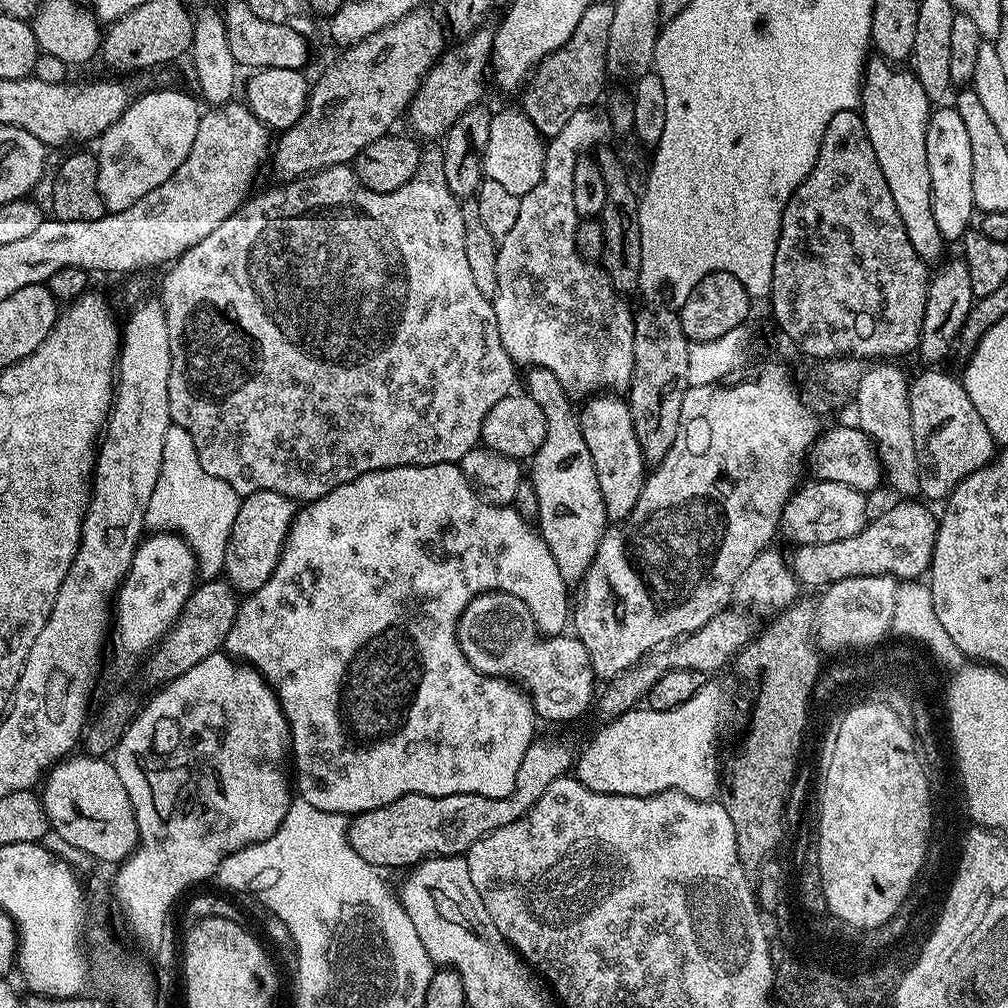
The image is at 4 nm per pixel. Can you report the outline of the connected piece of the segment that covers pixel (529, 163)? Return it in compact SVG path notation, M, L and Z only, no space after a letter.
M519 107L497 111L490 122L490 136L482 157L485 177L499 182L504 189L510 190L510 194L522 197L538 184L544 173L545 147L545 137Z

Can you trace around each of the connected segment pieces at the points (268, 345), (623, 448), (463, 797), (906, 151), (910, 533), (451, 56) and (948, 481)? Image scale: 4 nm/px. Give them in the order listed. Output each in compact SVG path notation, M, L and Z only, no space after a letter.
M421 159L418 170L410 178L410 182L406 182L406 186L402 186L393 192L369 192L367 190L356 192L356 188L358 189L356 173L347 164L335 164L329 168L321 168L318 172L309 172L307 176L289 179L285 184L288 184L285 188L272 188L269 192L262 193L261 196L254 197L255 195L253 195L251 198L245 199L244 203L231 216L227 216L217 228L210 230L210 234L206 234L206 238L202 238L202 242L198 242L193 248L187 248L181 256L176 257L174 263L169 267L173 268L160 280L158 299L162 310L166 314L166 334L170 344L169 421L182 426L182 430L186 430L186 434L190 434L190 438L198 450L198 462L202 462L202 470L206 470L206 474L226 482L234 491L240 493L241 497L249 496L252 492L256 492L261 488L262 490L274 490L278 494L289 496L297 502L311 502L322 498L330 490L334 490L338 486L342 486L346 482L374 470L459 462L470 449L477 447L480 439L480 427L486 414L494 406L494 402L502 402L502 398L506 398L513 391L512 383L515 380L517 383L518 372L516 376L516 371L518 371L518 368L514 361L508 357L500 342L491 299L486 294L482 294L482 290L478 290L470 266L466 262L464 219L460 209L461 201L450 190L450 186L446 186L443 159Z
M593 394L583 401L584 409L579 409L580 433L594 458L594 474L598 474L598 490L602 490L602 502L609 521L622 522L638 506L638 498L644 489L646 465L644 455L638 446L638 434L634 434L634 418L630 418L627 399L616 394Z
M537 738L526 750L522 766L518 766L518 778L514 790L506 798L486 798L478 794L450 794L427 796L406 794L378 810L361 812L351 817L348 826L350 846L366 858L375 868L411 869L430 856L464 856L474 842L502 826L510 826L525 816L546 794L546 790L559 776L567 776L574 768L574 748L564 740Z
M872 58L864 65L858 111L864 117L870 146L874 146L874 154L878 154L878 166L882 166L882 174L886 174L886 186L890 186L890 194L894 194L894 206L898 206L902 226L906 226L906 234L910 234L910 246L918 250L925 262L939 261L945 255L946 241L934 220L930 162L926 162L926 130L934 111L926 92L912 70L897 66L891 60Z
M904 498L893 508L888 508L880 517L873 519L854 538L842 538L838 542L825 544L801 544L795 549L796 553L790 556L790 567L793 576L805 589L816 588L823 590L834 582L842 582L854 576L890 576L897 581L912 580L915 576L923 577L929 571L932 562L932 551L936 541L938 527L937 517L927 508L927 503L919 504L919 499Z
M481 26L475 32L463 37L457 48L449 47L440 53L429 72L424 75L420 89L412 97L406 109L406 120L412 123L415 135L443 137L456 119L468 108L481 103L480 95L484 92L484 72L489 71L492 55L494 32L491 27Z
M924 370L921 376L912 376L908 386L908 401L910 402L910 422L912 423L912 437L914 450L918 458L918 478L920 479L920 492L928 495L929 501L943 501L956 489L958 482L962 482L974 470L982 470L991 464L997 451L996 439L986 430L986 422L978 410L974 410L974 402L966 394L963 383L956 380L948 372L940 370Z

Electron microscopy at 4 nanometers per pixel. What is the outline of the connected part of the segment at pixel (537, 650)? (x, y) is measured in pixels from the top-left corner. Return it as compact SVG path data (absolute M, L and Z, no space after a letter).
M487 592L474 598L460 616L456 641L474 670L483 676L513 681L523 688L541 721L572 720L591 704L593 707L598 677L586 646L572 634L541 636L532 611L514 594Z

